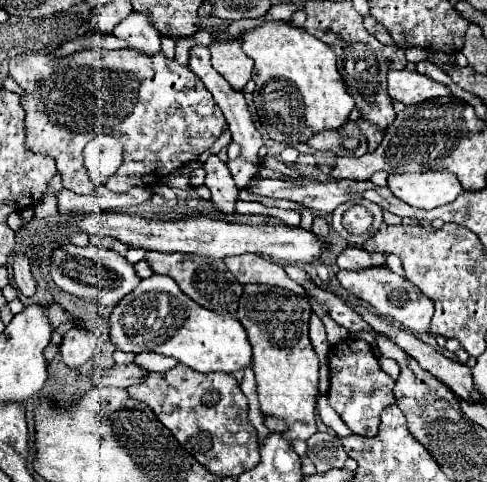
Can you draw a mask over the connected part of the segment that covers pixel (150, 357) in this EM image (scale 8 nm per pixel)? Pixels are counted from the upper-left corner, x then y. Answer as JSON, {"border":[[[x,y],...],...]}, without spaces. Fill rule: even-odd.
{"border":[[[144,352],[144,354],[138,354],[134,358],[134,364],[140,366],[142,370],[146,370],[146,372],[165,372],[174,368],[178,362],[172,360],[172,358],[154,354],[154,352]]]}

